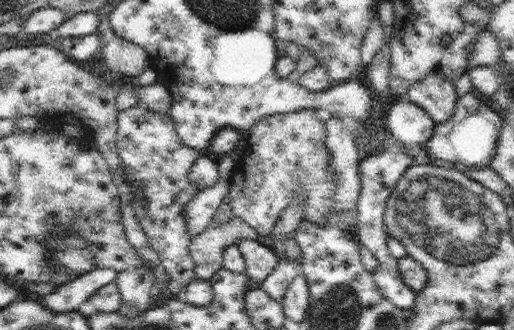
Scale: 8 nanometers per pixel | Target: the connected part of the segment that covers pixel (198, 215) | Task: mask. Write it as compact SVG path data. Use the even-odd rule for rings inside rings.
M230 157L221 158L218 164L219 179L211 187L199 190L197 197L184 207L184 216L188 225L188 232L192 239L199 235L213 221L215 211L223 199L228 195L232 182L232 171L237 162Z

